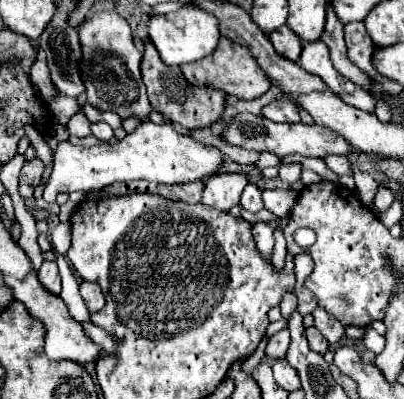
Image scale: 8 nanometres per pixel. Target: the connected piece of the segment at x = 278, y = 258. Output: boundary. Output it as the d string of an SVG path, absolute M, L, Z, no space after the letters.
M280 228L274 230L274 238L276 238L276 246L274 246L274 258L272 258L272 262L274 262L274 268L278 272L282 272L284 260L286 260L286 240L284 240Z

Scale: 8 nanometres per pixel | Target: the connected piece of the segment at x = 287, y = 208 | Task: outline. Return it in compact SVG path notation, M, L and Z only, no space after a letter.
M264 190L262 198L264 198L264 208L278 214L280 218L290 218L292 206L298 198L298 192L294 192L294 190Z

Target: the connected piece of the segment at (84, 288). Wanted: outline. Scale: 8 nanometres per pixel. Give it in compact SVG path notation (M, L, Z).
M82 282L80 284L80 296L84 298L84 302L86 302L86 306L88 306L88 310L92 314L96 314L96 312L100 312L104 308L104 294L98 288L98 284Z

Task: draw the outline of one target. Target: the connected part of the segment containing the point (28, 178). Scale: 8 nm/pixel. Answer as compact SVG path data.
M38 158L24 164L24 168L20 172L20 196L24 200L30 200L34 196L34 190L40 184L42 172L44 172L44 164Z

